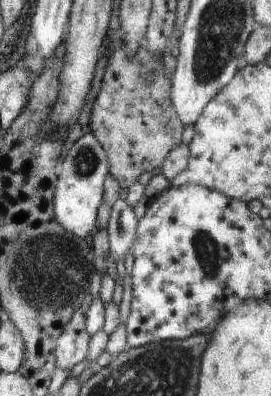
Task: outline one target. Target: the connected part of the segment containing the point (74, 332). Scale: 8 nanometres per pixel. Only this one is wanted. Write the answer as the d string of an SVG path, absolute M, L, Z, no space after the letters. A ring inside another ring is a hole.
M81 307L76 308L69 319L69 322L63 326L61 334L58 336L56 342L57 353L57 368L61 370L72 370L72 368L79 364L82 360L85 360L88 356L88 342L90 341L90 334L86 329L85 313L81 310Z

